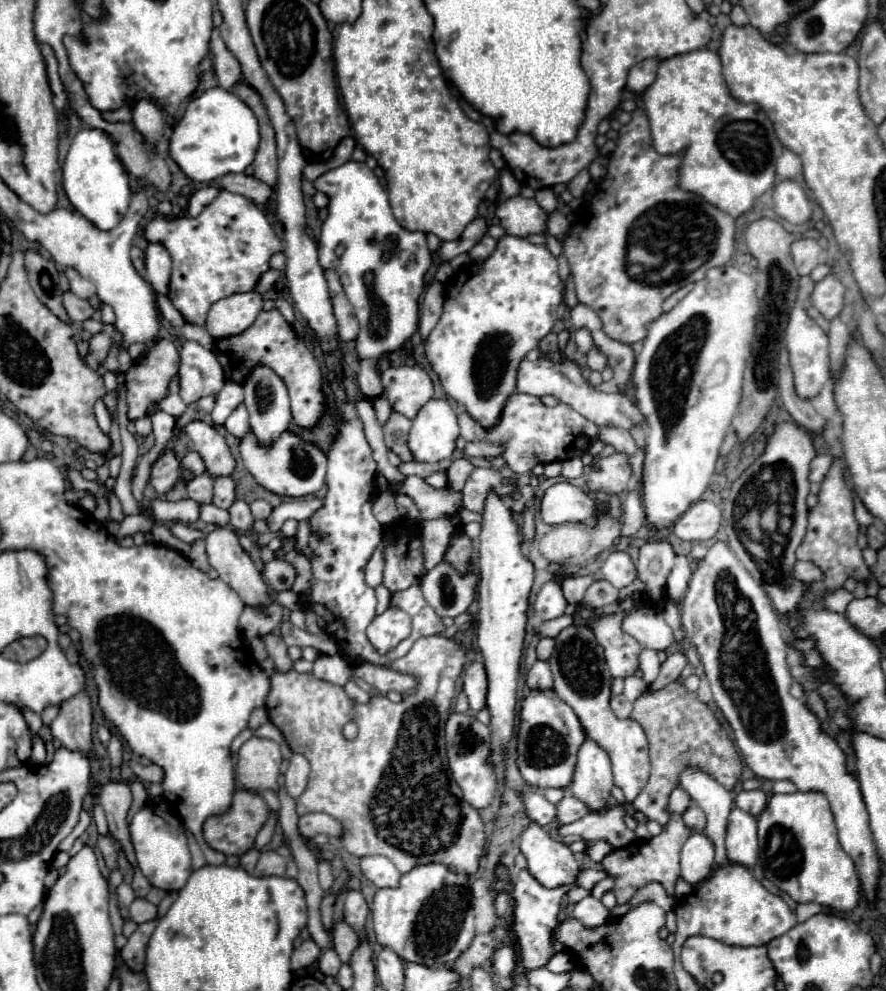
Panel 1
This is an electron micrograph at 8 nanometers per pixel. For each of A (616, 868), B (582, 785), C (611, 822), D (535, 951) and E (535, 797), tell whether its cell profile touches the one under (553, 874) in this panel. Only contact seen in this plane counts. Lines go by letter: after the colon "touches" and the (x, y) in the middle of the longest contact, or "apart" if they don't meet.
A: apart
B: apart
C: touches (561, 842)
D: touches (555, 886)
E: touches (536, 822)

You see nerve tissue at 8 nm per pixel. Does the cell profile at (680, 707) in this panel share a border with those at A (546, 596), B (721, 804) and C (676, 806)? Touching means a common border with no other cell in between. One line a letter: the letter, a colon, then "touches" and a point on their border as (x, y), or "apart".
A: apart
B: touches (706, 772)
C: touches (668, 800)

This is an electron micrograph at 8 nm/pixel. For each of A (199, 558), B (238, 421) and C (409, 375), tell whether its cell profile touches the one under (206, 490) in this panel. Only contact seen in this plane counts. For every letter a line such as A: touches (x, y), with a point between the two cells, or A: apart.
A: apart
B: apart
C: apart

